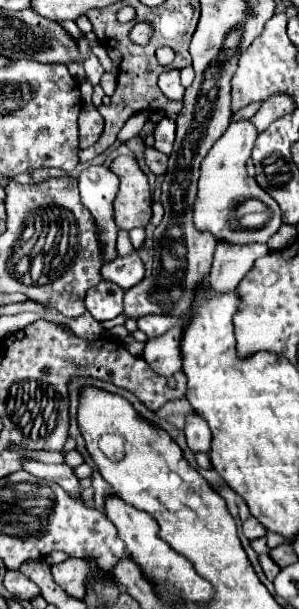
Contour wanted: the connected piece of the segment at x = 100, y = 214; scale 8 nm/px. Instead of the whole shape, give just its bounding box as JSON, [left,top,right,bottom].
[79,167,119,261]

